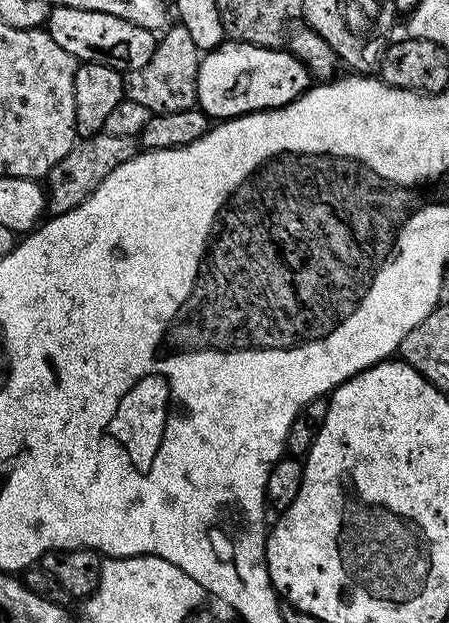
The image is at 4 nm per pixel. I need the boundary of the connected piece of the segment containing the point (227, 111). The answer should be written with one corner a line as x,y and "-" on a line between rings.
234,40
224,41
216,50
207,52
200,60
197,71
197,107
214,121
234,119
253,111
267,111
282,107
297,99
311,86
312,76
307,67
289,50
252,46

